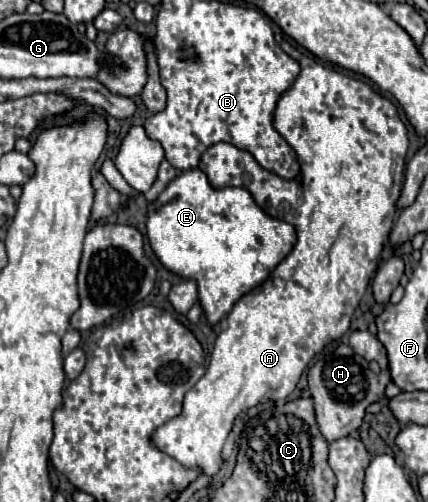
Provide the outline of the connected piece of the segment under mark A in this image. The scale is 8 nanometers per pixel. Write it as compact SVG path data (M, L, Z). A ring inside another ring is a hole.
M283 41L281 49L301 65L297 81L279 99L275 111L275 127L281 129L281 135L301 159L301 175L297 177L299 185L291 185L291 181L285 181L275 173L267 173L248 151L233 147L231 143L211 145L199 163L199 169L205 171L213 187L247 189L269 217L287 221L297 229L295 249L273 269L263 285L255 287L233 305L227 315L229 327L219 333L205 375L185 395L181 415L173 417L153 433L153 441L161 451L179 461L183 467L199 469L207 477L213 477L221 469L221 451L235 417L257 403L287 399L287 395L297 387L309 361L333 339L341 339L341 335L349 329L353 311L377 269L383 245L391 233L395 201L399 199L403 183L409 141L397 107L375 93L367 83L317 63L289 41ZM307 153L311 155L313 169L307 169Z

